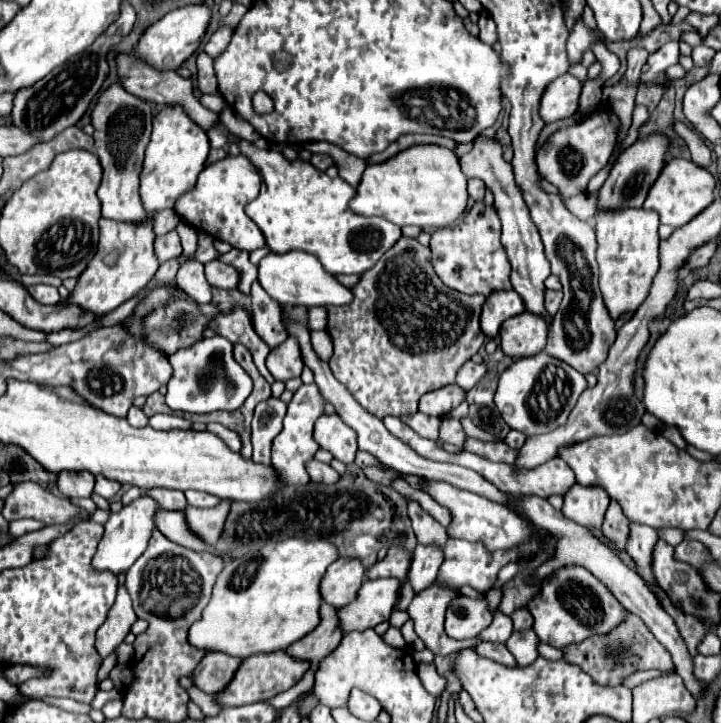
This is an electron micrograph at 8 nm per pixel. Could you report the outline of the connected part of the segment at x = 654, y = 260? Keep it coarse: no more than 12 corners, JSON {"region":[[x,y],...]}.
{"region":[[596,213],[600,291],[614,321],[658,273],[658,213]]}

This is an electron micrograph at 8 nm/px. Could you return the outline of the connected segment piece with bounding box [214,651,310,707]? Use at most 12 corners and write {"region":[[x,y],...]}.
{"region":[[260,653],[240,663],[220,707],[268,701],[296,685],[308,661]]}

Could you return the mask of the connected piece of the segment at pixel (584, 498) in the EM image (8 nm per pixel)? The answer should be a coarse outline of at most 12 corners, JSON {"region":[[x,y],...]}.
{"region":[[576,483],[562,513],[600,527],[610,497],[598,485]]}

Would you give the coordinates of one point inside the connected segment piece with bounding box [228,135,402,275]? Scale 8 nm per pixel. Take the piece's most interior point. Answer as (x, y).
(299, 207)

